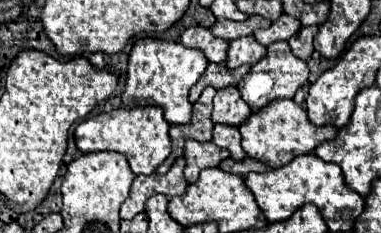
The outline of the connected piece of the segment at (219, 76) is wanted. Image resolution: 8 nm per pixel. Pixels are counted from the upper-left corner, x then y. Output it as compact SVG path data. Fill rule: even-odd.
M210 63L206 67L206 71L202 73L202 77L198 79L198 83L190 89L190 101L196 103L200 93L206 87L214 87L214 89L222 89L228 85L238 85L240 79L250 71L250 65L240 65L236 69L228 69L224 63Z

